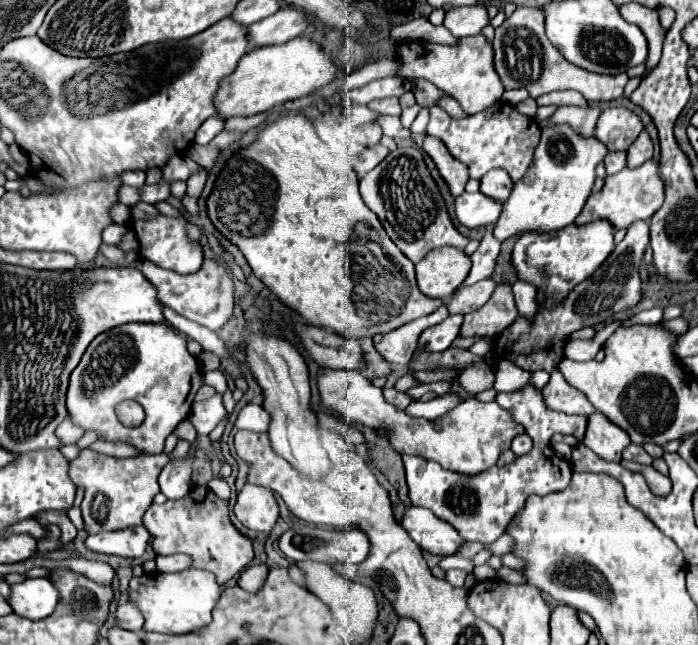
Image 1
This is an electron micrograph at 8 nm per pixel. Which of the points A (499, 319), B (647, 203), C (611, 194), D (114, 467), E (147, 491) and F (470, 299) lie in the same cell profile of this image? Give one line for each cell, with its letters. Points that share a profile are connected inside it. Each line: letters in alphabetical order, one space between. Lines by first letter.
A
B C
D E
F

